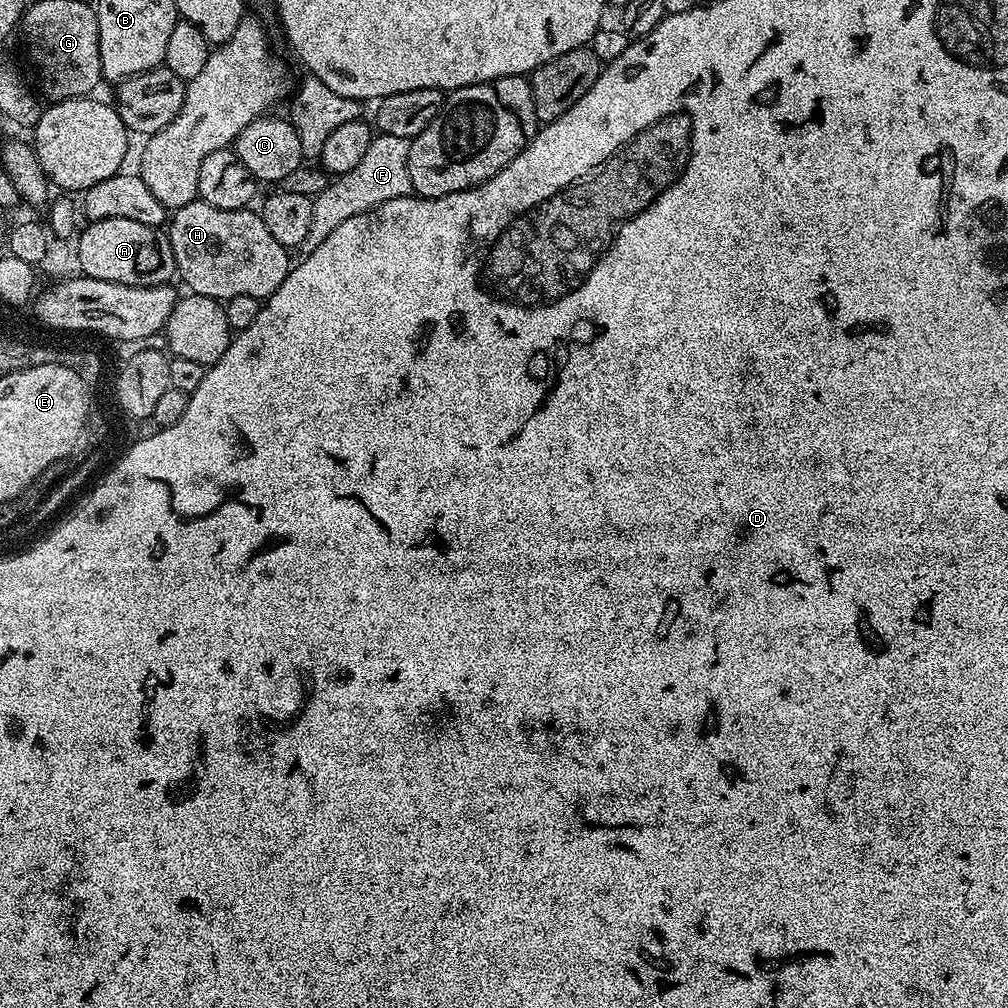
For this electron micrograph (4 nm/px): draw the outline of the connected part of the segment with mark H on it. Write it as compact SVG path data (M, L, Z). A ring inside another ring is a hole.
M199 198L192 200L186 206L175 209L171 213L170 219L166 224L166 231L168 234L168 241L174 250L174 262L176 263L176 270L179 279L184 279L184 284L189 293L198 296L209 296L212 300L219 300L227 302L230 298L238 298L238 294L246 294L252 296L258 301L263 301L265 298L272 296L274 290L278 290L278 286L282 286L282 282L288 276L288 269L290 267L289 249L284 248L270 235L270 230L266 230L266 222L262 222L259 211L253 210L251 207L239 208L238 210L218 210L218 206L210 206L206 201Z

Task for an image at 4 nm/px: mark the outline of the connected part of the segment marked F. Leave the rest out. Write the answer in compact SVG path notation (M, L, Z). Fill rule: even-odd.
M394 134L373 135L362 162L358 162L354 170L335 177L332 184L326 186L326 190L322 190L322 194L313 199L310 234L306 234L306 238L300 243L299 251L307 254L318 250L318 246L322 246L322 242L326 242L330 233L338 230L338 226L342 226L346 218L354 218L358 214L382 206L382 202L413 195L408 169L409 158L410 141L406 138L394 138Z

